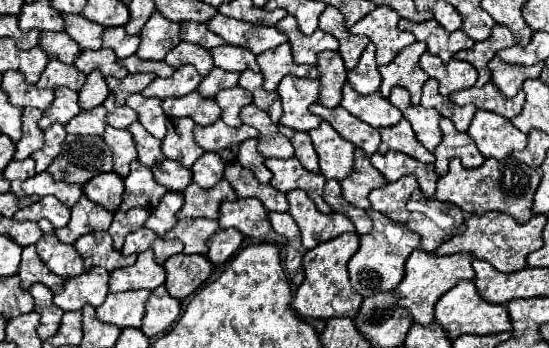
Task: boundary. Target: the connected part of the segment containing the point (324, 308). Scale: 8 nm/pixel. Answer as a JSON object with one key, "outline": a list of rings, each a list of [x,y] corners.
{"outline":[[[345,233],[331,241],[325,241],[317,245],[315,249],[309,249],[303,257],[303,269],[305,269],[305,281],[299,285],[295,299],[291,307],[301,315],[309,319],[333,319],[333,317],[349,317],[357,315],[363,297],[357,295],[351,289],[349,273],[347,273],[347,261],[351,255],[359,249],[359,235],[357,233]]]}

